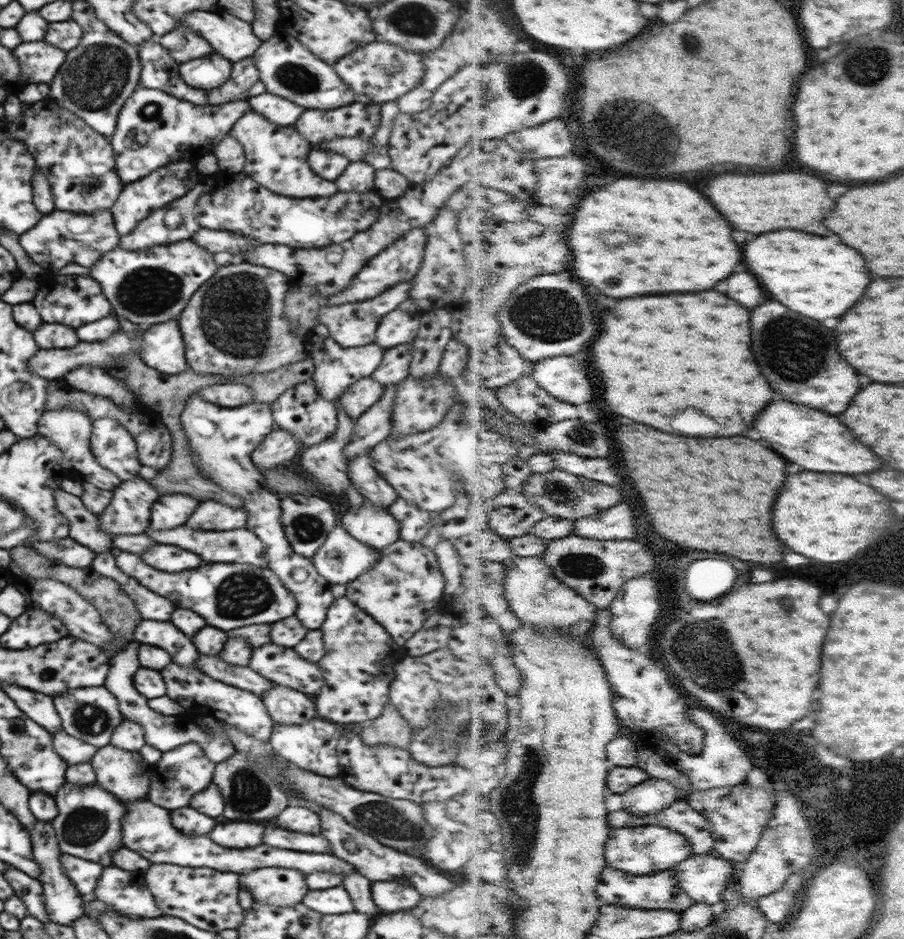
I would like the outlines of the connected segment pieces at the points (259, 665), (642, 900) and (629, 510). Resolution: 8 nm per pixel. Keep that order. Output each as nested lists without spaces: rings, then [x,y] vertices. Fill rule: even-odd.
[[[266,644],[262,647],[255,647],[252,659],[249,661],[249,668],[257,674],[272,682],[274,685],[288,686],[293,690],[298,690],[308,696],[316,696],[326,685],[326,672],[318,663],[309,662],[302,658],[290,648],[278,646],[276,644]]]
[[[609,864],[602,875],[600,893],[604,902],[648,910],[670,909],[683,913],[696,903],[696,899],[682,887],[676,869],[658,871],[649,875],[635,875]]]
[[[618,504],[604,512],[575,521],[573,534],[600,540],[634,540],[638,536],[638,518],[632,504]]]

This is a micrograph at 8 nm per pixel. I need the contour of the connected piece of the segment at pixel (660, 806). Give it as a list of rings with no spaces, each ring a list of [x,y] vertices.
[[[650,777],[623,795],[624,807],[630,814],[660,814],[680,801],[681,788],[660,778]]]

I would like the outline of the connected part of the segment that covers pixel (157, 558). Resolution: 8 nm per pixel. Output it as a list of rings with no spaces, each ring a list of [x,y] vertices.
[[[169,544],[152,545],[141,554],[141,558],[148,566],[169,573],[182,572],[183,570],[199,567],[203,560],[198,554],[192,554],[190,550],[182,550],[180,546]]]

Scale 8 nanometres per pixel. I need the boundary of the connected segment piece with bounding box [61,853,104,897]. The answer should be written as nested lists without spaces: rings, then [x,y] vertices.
[[[61,854],[61,863],[74,883],[76,890],[84,897],[94,892],[98,878],[102,876],[104,866],[102,863],[92,862],[69,854]]]

